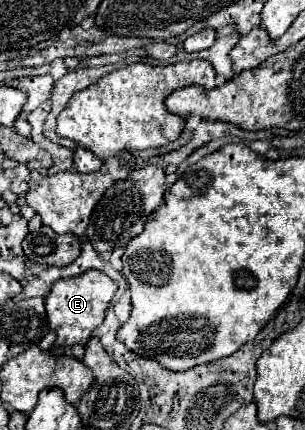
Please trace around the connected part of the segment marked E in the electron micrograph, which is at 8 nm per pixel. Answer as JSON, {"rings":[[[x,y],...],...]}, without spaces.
{"rings":[[[91,269],[81,273],[79,277],[69,277],[69,279],[59,279],[53,283],[47,299],[45,299],[45,309],[47,309],[47,321],[49,329],[57,333],[57,345],[85,345],[87,339],[91,337],[93,329],[99,327],[105,319],[105,309],[109,301],[113,299],[117,291],[117,283],[107,277],[103,271]]]}

